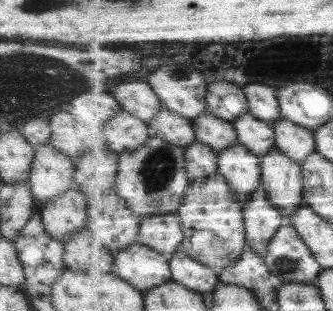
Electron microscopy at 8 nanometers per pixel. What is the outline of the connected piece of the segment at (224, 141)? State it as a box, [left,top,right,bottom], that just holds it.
[193,109,239,155]

